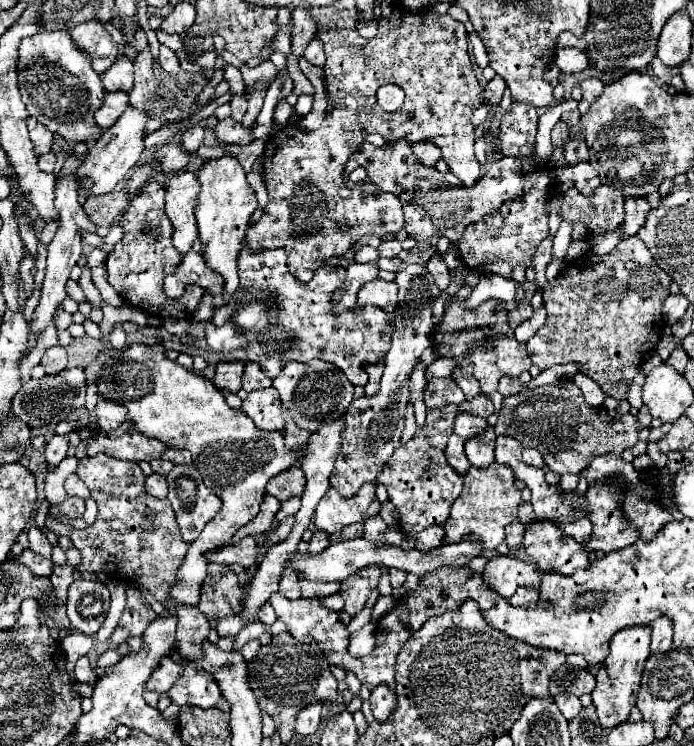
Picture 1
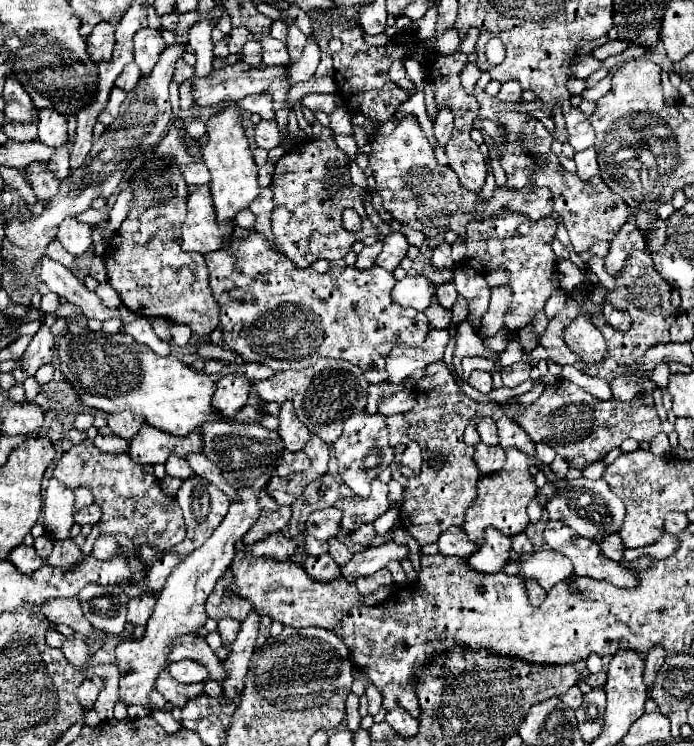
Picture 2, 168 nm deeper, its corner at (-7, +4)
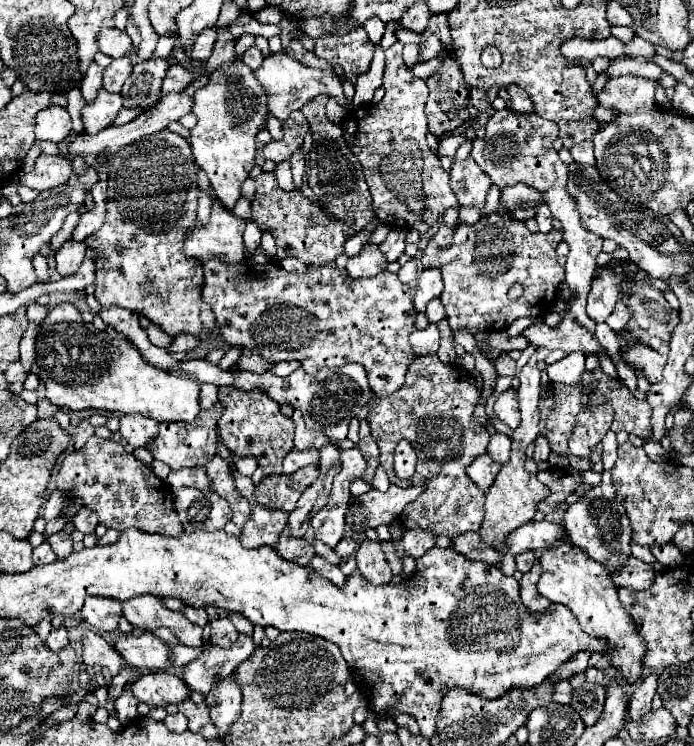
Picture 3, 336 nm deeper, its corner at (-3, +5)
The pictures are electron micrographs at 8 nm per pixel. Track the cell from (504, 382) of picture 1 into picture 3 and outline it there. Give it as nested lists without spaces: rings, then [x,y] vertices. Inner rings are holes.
[[[505,354],[505,356],[501,356],[499,360],[497,360],[497,374],[499,376],[509,376],[509,378],[515,378],[515,374],[517,374],[517,364],[515,364],[515,360],[509,356],[509,354]]]

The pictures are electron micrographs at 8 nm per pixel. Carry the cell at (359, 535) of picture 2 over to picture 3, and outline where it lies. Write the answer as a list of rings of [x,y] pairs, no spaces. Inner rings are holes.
[[[343,538],[337,546],[335,546],[335,552],[337,552],[337,556],[353,556],[355,554],[355,550],[357,550],[357,542],[353,540],[353,538]]]

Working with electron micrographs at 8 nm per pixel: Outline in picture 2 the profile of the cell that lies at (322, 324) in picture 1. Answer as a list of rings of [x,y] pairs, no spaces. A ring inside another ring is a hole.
[[[253,233],[249,235],[249,239],[233,239],[227,249],[219,249],[219,251],[213,251],[213,253],[207,253],[205,255],[205,263],[207,263],[207,269],[209,269],[209,287],[211,287],[211,293],[219,305],[219,325],[221,325],[221,333],[223,333],[223,341],[227,343],[227,347],[235,353],[239,353],[243,357],[245,363],[263,363],[267,367],[271,367],[275,373],[277,371],[283,371],[283,369],[307,369],[311,367],[317,359],[321,357],[331,357],[331,359],[347,359],[351,361],[353,365],[361,367],[363,373],[367,375],[367,381],[369,383],[389,383],[389,377],[387,377],[387,371],[385,371],[385,359],[387,355],[391,353],[391,349],[395,345],[411,345],[411,347],[419,347],[423,341],[425,341],[425,335],[429,333],[429,319],[425,317],[425,313],[419,313],[415,309],[407,309],[407,307],[401,307],[397,305],[393,299],[391,299],[391,287],[395,287],[395,277],[393,273],[389,271],[383,271],[383,267],[373,267],[369,271],[357,271],[355,267],[347,267],[347,265],[333,265],[327,273],[317,273],[315,269],[299,269],[295,267],[283,253],[275,253],[267,247],[267,239],[261,235],[261,233]]]

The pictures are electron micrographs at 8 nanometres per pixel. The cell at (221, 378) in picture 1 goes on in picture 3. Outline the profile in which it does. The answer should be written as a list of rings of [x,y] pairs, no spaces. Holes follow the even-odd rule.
[[[217,402],[213,408],[209,410],[201,410],[199,418],[195,418],[195,422],[191,424],[177,424],[177,422],[161,422],[159,424],[159,434],[147,444],[147,450],[151,452],[151,456],[155,460],[165,462],[171,470],[179,470],[179,468],[189,468],[189,466],[205,466],[215,454],[217,454],[217,420],[223,414],[223,404]]]

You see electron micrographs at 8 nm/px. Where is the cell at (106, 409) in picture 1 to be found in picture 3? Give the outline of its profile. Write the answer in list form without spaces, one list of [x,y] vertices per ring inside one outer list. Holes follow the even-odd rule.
[[[127,414],[121,416],[119,420],[119,434],[133,448],[145,446],[155,436],[155,430],[157,430],[157,422],[143,414]]]

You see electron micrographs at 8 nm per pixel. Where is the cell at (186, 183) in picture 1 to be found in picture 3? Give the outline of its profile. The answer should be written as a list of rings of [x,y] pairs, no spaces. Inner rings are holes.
[[[213,200],[213,212],[209,222],[203,226],[195,226],[187,232],[183,240],[183,254],[197,258],[199,262],[207,262],[213,256],[221,256],[225,262],[241,262],[247,256],[243,248],[243,238],[241,238],[243,230],[245,230],[245,220],[233,216],[229,210],[223,210],[221,202]]]

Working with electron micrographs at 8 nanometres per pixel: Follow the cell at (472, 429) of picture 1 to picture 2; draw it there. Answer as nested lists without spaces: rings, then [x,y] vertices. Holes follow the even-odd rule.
[[[491,417],[481,419],[481,423],[477,425],[477,431],[479,431],[481,441],[483,441],[485,445],[491,445],[491,447],[499,445],[499,439],[497,439],[497,427],[495,427],[495,421],[493,421]]]

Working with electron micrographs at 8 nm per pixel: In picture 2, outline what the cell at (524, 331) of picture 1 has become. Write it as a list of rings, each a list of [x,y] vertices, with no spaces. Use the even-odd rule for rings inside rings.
[[[527,325],[525,329],[519,329],[517,337],[519,337],[519,343],[521,343],[523,351],[533,351],[537,347],[537,337],[533,333],[533,325]]]

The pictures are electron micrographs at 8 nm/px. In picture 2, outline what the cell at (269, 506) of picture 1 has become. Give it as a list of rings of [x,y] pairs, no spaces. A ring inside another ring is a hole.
[[[265,491],[259,493],[259,505],[261,505],[261,515],[259,515],[257,523],[245,533],[245,537],[243,537],[245,545],[253,545],[271,533],[279,533],[291,519],[291,509],[279,507],[275,503],[275,499],[265,495]]]

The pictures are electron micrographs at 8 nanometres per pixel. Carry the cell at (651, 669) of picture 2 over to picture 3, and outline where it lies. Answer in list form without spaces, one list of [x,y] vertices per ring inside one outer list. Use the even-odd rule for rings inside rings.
[[[655,674],[645,676],[629,700],[629,718],[631,720],[639,720],[643,714],[647,714],[651,710],[651,700],[655,696],[655,690],[657,690],[657,676]]]

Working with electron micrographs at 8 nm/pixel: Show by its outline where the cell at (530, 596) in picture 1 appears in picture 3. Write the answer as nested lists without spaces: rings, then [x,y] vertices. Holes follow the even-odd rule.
[[[535,562],[533,568],[529,572],[523,574],[521,578],[521,602],[531,610],[531,612],[543,612],[549,608],[549,600],[543,598],[539,592],[537,592],[537,580],[539,580],[539,574],[541,574],[541,566]]]

